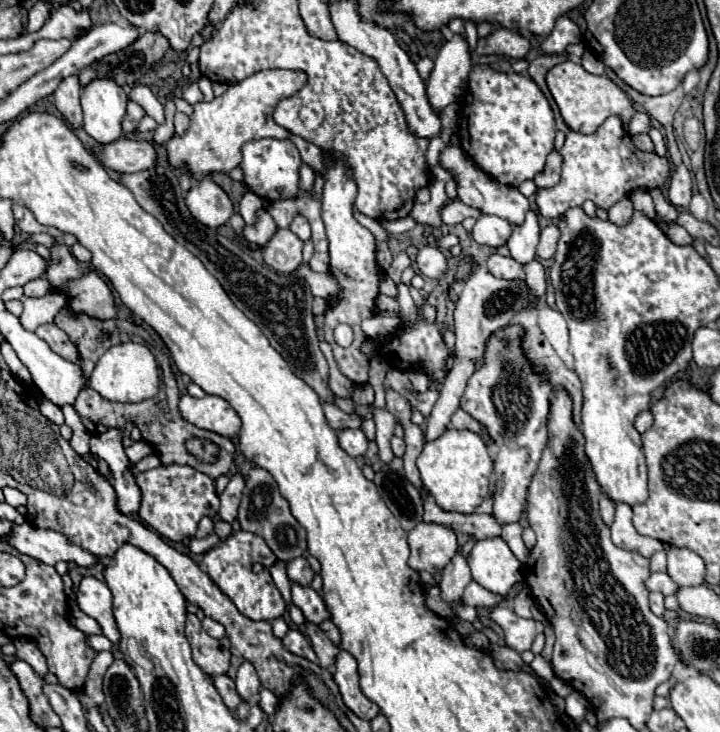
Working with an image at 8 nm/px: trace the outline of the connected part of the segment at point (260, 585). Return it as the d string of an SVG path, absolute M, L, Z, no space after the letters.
M240 531L240 533L232 533L226 541L222 541L220 545L212 547L210 551L204 553L204 565L206 565L206 573L210 575L210 579L220 587L220 591L224 595L228 595L232 599L232 603L238 607L238 611L254 621L266 619L272 621L276 617L282 617L282 613L286 611L286 603L278 591L278 587L272 581L269 568L277 561L276 556L272 553L266 543L256 537L254 533L248 531Z

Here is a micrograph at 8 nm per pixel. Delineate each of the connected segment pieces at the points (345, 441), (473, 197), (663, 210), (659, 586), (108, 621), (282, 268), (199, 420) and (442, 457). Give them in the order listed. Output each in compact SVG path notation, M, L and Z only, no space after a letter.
M344 429L338 433L340 447L350 455L350 457L360 457L368 449L368 439L362 433L362 429Z
M448 143L442 151L440 151L440 165L452 173L454 181L456 181L456 189L458 189L458 199L474 209L478 209L482 215L496 215L496 217L502 217L506 221L510 221L510 225L518 227L524 223L524 217L526 213L530 211L530 205L528 205L528 199L516 189L516 187L510 187L510 185L502 185L498 181L494 181L490 175L486 175L482 169L478 169L472 161L472 157L460 149L458 145L452 145Z
M652 189L650 195L652 195L654 205L656 205L656 209L658 209L658 217L668 219L668 217L676 217L676 215L678 215L678 209L674 209L674 205L670 205L670 203L664 199L664 195L662 195L660 189Z
M652 573L646 581L648 591L658 591L662 595L672 595L676 589L676 583L670 579L668 573Z
M84 577L76 595L76 601L80 609L98 621L102 635L108 637L114 645L120 643L120 631L116 627L114 615L112 615L112 593L104 581L98 581L96 577Z
M276 229L276 233L262 247L264 263L280 275L292 273L302 263L302 241L290 229Z
M184 395L180 399L180 413L192 425L214 431L222 437L234 439L240 433L242 421L232 405L222 397L206 395L204 399L196 399L192 395Z
M448 429L442 437L426 443L422 457L418 457L418 469L424 489L422 499L426 499L426 495L432 495L442 511L468 515L474 513L476 507L488 497L492 457L484 441L472 431Z

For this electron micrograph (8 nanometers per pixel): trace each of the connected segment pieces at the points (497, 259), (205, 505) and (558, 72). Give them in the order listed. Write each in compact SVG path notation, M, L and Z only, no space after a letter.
M494 253L494 255L488 257L486 265L488 265L488 271L494 277L500 277L500 279L506 279L506 281L526 281L524 267L518 265L512 257L502 257L502 255Z
M160 465L156 469L144 471L136 475L136 483L142 491L142 503L140 503L140 519L154 529L156 533L164 535L170 541L184 541L186 537L194 537L198 521L202 515L216 517L218 515L218 493L216 493L216 481L208 475L188 467L188 465Z
M572 61L554 65L546 75L546 85L560 109L564 123L568 125L568 129L578 131L578 133L586 133L586 135L594 133L610 115L620 115L626 125L634 113L630 97L614 81L610 81L606 75L602 77L592 75L584 71L582 65L572 63Z

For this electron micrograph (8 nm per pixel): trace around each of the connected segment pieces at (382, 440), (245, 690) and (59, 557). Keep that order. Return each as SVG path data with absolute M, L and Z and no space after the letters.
M372 409L376 421L376 443L380 447L380 461L390 463L394 459L390 449L390 437L394 435L394 427L400 423L390 411L386 409Z
M244 661L240 665L238 675L236 675L236 689L238 689L240 697L246 701L254 701L258 697L260 679L258 679L258 673L250 661Z
M30 521L16 525L14 537L10 539L4 537L4 541L16 547L22 555L34 557L46 565L56 565L58 561L66 561L80 567L94 567L98 563L96 555L70 543L66 535L50 529L40 529Z

